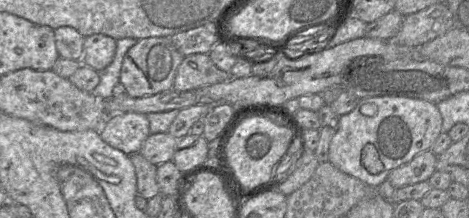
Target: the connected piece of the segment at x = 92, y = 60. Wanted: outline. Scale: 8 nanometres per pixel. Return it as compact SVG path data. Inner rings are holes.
M93 34L84 38L82 65L101 72L114 59L116 52L114 38L104 34Z

